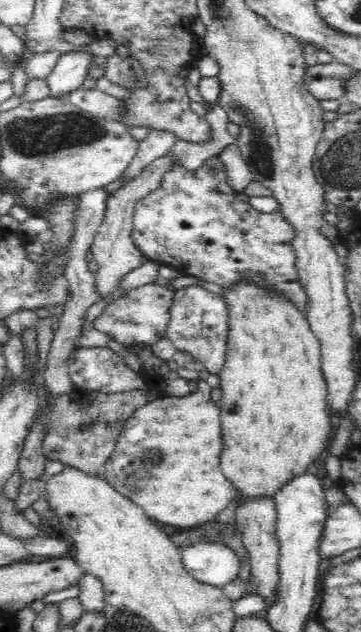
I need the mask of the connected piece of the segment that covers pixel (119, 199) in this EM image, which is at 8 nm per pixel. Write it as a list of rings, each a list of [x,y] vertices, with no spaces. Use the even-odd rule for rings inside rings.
[[[165,156],[155,159],[149,163],[141,173],[137,173],[135,177],[126,180],[125,185],[113,191],[107,198],[105,215],[99,226],[98,233],[95,234],[94,241],[90,245],[92,252],[92,261],[98,266],[95,274],[95,288],[100,296],[100,301],[111,297],[115,293],[116,287],[120,284],[127,273],[137,269],[143,265],[148,259],[141,254],[141,251],[131,242],[131,227],[134,218],[134,207],[137,202],[145,197],[149,192],[158,188],[162,182],[162,177],[175,168],[181,168],[181,162],[175,156]]]

